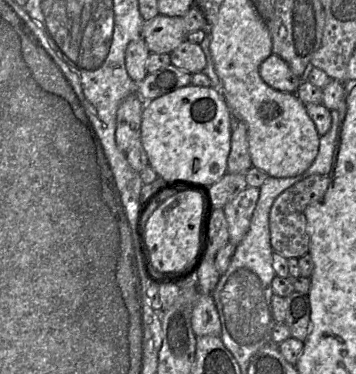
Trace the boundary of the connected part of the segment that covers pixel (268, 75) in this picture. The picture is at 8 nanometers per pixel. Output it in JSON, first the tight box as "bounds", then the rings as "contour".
{"bounds":[259,53,303,94],"contour":[[[274,53],[261,63],[259,74],[268,86],[286,93],[296,94],[303,82],[301,77],[294,75],[288,64]]]}

